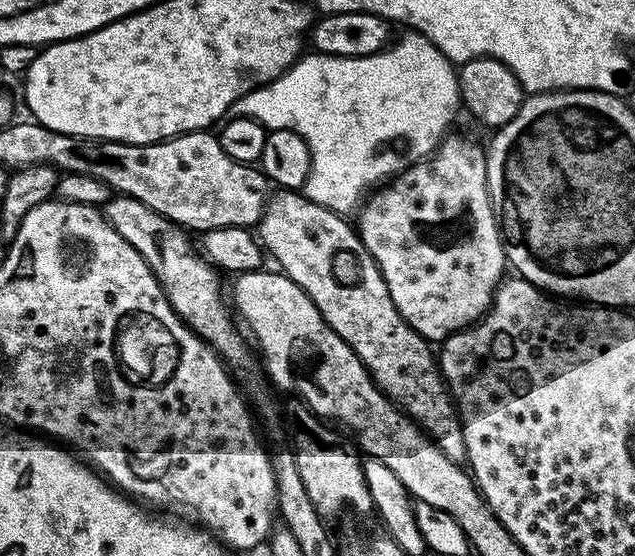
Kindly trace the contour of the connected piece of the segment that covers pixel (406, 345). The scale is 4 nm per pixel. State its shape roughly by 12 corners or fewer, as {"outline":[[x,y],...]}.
{"outline":[[302,191],[257,239],[371,381],[467,455],[436,353],[358,231]]}

